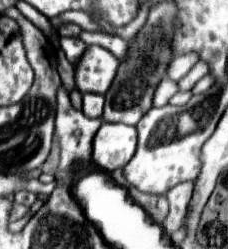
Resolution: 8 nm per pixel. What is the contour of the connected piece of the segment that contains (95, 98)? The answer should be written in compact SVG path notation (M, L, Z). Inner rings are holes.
M83 93L83 113L87 117L101 117L101 113L103 113L103 95Z

